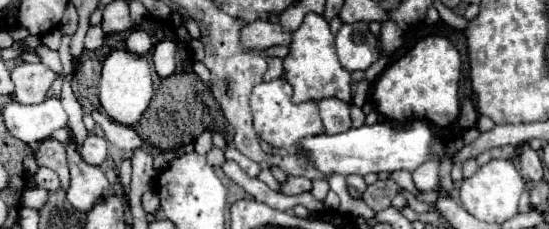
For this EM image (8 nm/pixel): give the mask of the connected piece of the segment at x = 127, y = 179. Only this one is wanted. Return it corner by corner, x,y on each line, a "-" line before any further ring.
125,160
122,162
119,169
119,176
121,183
124,187
125,191
125,199
129,204
129,190
130,190
130,182
131,182
131,174
132,174
132,163
131,160

